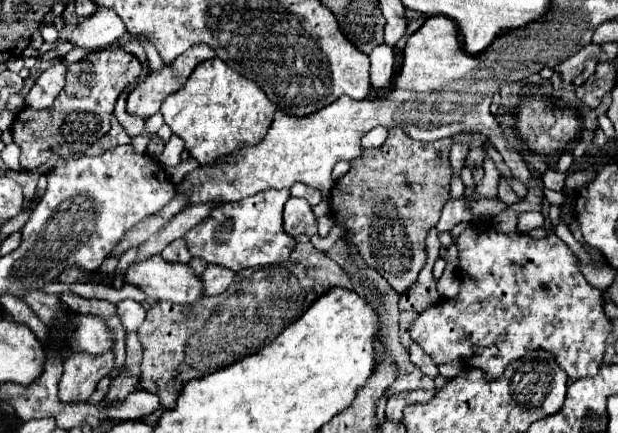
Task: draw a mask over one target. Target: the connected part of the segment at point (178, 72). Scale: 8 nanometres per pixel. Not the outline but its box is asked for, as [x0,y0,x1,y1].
[126,45,216,119]

